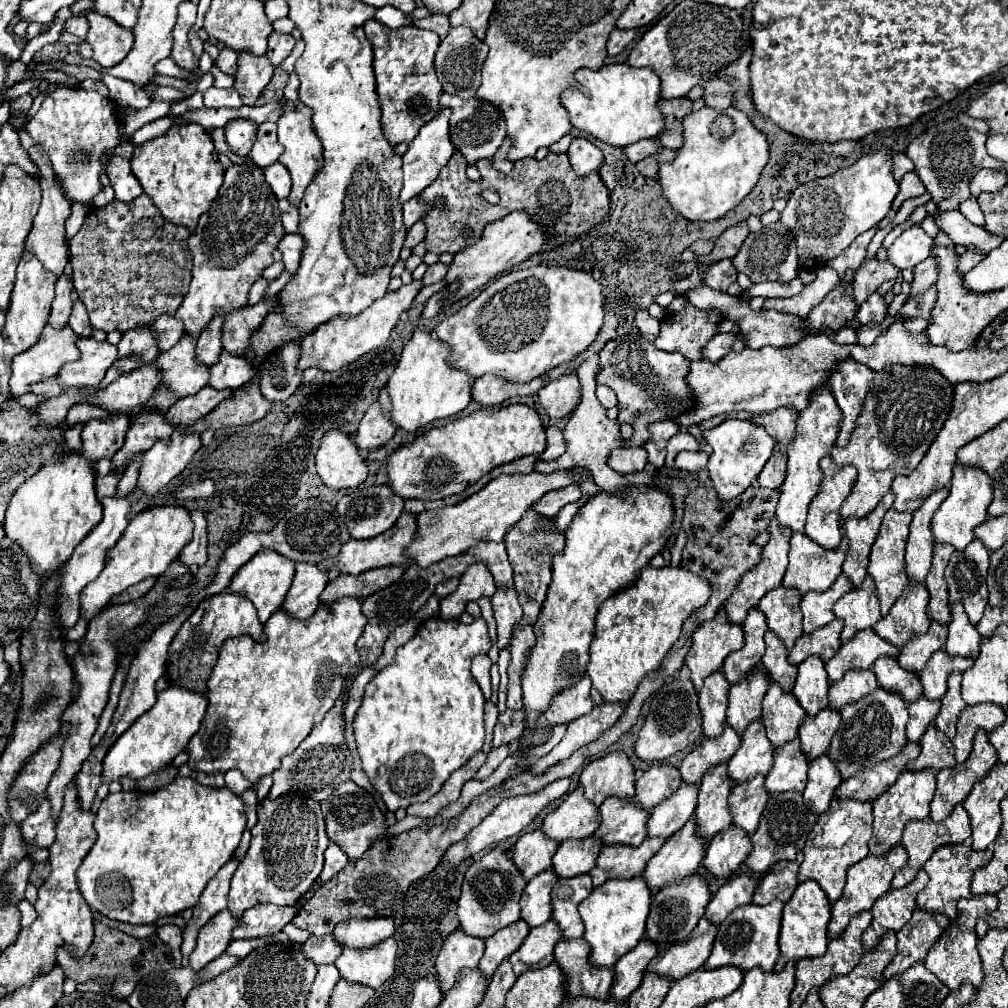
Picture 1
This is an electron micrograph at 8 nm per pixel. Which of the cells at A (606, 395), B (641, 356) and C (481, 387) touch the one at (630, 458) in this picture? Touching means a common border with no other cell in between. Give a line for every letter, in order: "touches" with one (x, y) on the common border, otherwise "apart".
A: apart
B: touches (634, 446)
C: apart

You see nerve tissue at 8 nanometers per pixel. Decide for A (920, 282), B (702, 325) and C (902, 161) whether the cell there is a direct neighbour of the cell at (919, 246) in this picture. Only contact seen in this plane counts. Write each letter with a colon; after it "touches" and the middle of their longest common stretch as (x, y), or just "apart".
A: touches (922, 260)
B: apart
C: apart

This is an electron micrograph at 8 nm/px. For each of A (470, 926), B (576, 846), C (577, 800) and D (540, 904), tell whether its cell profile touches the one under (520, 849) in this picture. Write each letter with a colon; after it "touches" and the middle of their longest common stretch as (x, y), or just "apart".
A: touches (517, 867)
B: touches (553, 855)
C: touches (549, 836)
D: touches (539, 872)

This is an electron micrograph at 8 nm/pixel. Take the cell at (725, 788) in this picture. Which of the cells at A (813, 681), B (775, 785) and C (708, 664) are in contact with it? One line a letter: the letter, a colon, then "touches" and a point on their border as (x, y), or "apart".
A: apart
B: apart
C: apart

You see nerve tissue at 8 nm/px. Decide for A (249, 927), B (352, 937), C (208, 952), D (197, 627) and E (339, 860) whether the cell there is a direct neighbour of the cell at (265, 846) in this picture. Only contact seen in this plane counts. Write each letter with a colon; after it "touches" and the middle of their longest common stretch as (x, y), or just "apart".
A: touches (265, 902)
B: apart
C: touches (232, 914)
D: apart
E: touches (323, 862)

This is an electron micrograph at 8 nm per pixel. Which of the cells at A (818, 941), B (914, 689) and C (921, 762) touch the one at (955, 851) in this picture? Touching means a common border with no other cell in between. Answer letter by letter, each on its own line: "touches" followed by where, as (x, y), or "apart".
A: apart
B: apart
C: apart

